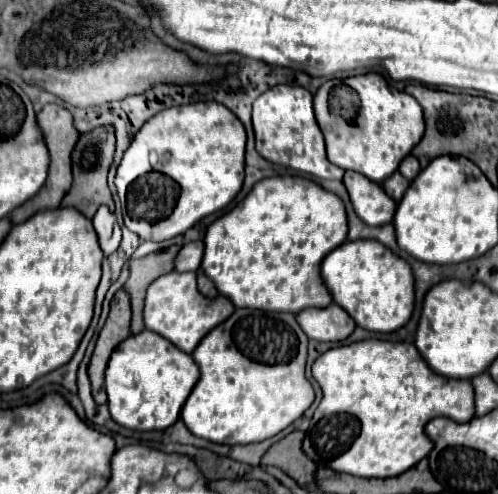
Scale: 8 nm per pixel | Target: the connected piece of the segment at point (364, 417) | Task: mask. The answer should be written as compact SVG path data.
M365 339L365 341L355 341L351 345L341 345L341 347L333 347L327 353L323 353L315 363L313 363L313 377L317 379L317 383L323 389L323 399L311 419L311 427L307 431L307 437L303 441L303 451L305 455L315 461L317 465L329 465L339 473L351 473L357 477L395 477L405 473L407 469L411 469L413 465L417 465L423 457L429 455L429 451L433 449L433 441L425 435L425 425L435 419L435 417L451 417L453 421L465 423L469 419L473 419L473 385L469 379L449 379L443 377L439 373L435 373L425 359L419 355L417 347L413 343L391 343L391 341L381 341L381 339Z

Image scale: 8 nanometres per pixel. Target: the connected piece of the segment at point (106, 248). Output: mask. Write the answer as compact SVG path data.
M99 207L99 211L93 217L93 227L99 235L103 253L111 255L121 243L121 227L117 225L115 213L109 207Z

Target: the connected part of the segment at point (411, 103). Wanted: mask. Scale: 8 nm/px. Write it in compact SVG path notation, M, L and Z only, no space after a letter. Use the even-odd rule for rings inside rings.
M363 73L363 75L355 75L347 79L331 79L327 81L327 85L323 83L319 91L315 93L315 111L317 111L317 123L325 135L327 159L345 171L351 169L351 171L363 173L367 179L375 183L383 183L387 177L391 177L397 171L403 157L411 153L411 149L421 141L423 131L425 131L423 109L417 103L417 99L403 91L393 93L381 73Z

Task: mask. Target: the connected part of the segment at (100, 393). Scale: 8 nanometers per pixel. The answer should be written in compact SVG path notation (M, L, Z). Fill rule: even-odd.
M119 289L111 301L111 311L109 317L99 333L91 363L89 363L89 379L93 385L93 399L97 403L107 403L107 395L103 389L103 377L105 377L105 367L107 361L113 353L113 349L127 339L129 333L129 323L131 323L131 305L129 305L129 295L125 289Z

